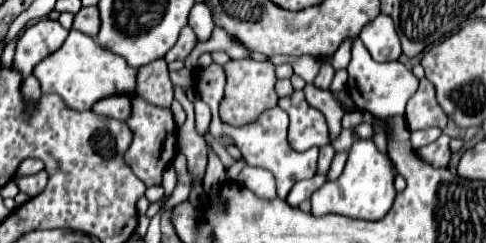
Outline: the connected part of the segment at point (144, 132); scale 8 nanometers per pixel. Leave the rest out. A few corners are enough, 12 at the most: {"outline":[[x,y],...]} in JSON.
{"outline":[[132,98],[126,164],[160,186],[176,156],[172,110]]}

